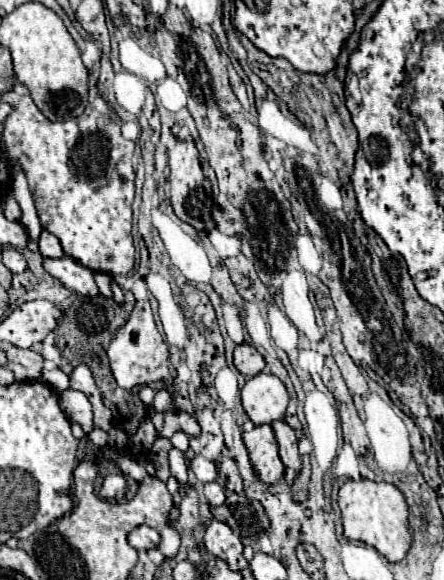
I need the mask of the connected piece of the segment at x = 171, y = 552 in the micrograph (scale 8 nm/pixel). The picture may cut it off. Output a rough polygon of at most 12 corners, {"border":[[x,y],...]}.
{"border":[[173,524],[161,530],[159,552],[165,560],[177,556],[181,536]]}

